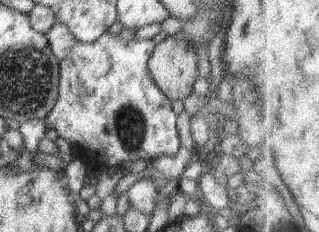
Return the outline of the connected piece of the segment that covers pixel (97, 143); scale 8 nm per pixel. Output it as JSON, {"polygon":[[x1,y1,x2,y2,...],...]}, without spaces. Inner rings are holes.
{"polygon":[[56,22,55,26,49,30,46,34,49,48,58,60,60,68,60,77,58,80,58,97,55,106,48,112,48,115,43,119,43,122,47,125,48,129,53,128,57,132,58,136,65,138,67,142,75,144,75,146,83,146,83,152,85,156,91,160,91,154,95,154,95,162,99,164,105,164,107,167,119,167,122,162,135,161,143,158,143,160,155,160,159,156,175,156,179,152,181,144,179,143,179,135,176,129,176,119,178,114,175,114,171,107,171,101,164,92,159,90,159,87,155,84,152,79,150,72,148,71,148,60,154,52,156,44,153,40,140,40,137,41,135,38,128,43,119,42,119,36,112,36,109,32,103,33,95,42,82,43,79,42,68,30,67,26,63,23]]}

